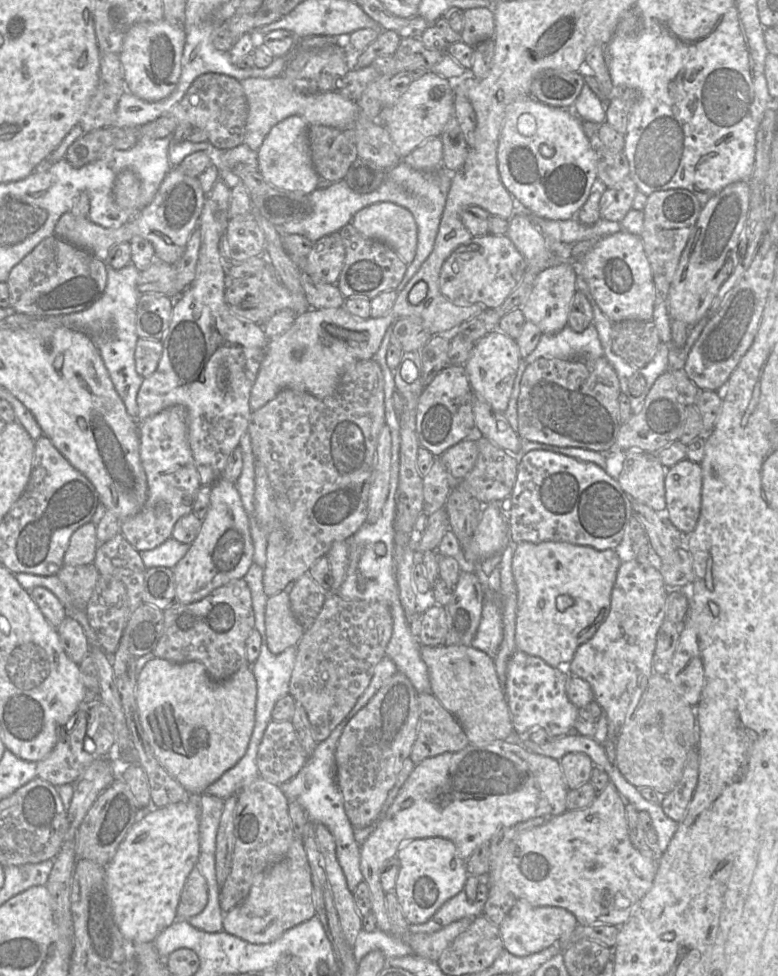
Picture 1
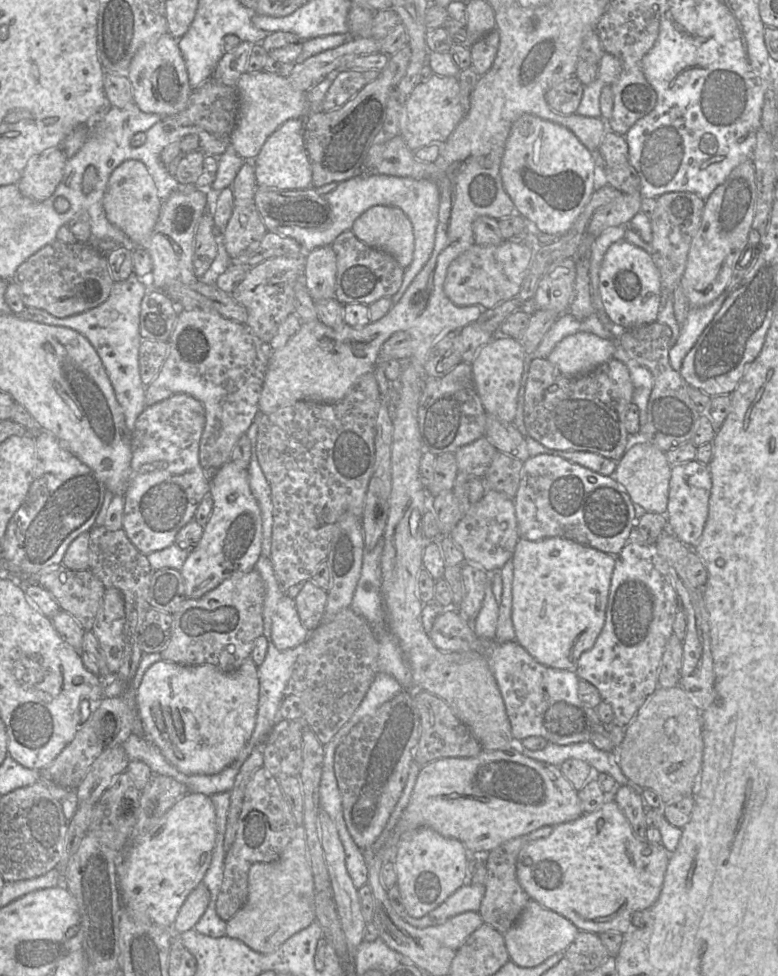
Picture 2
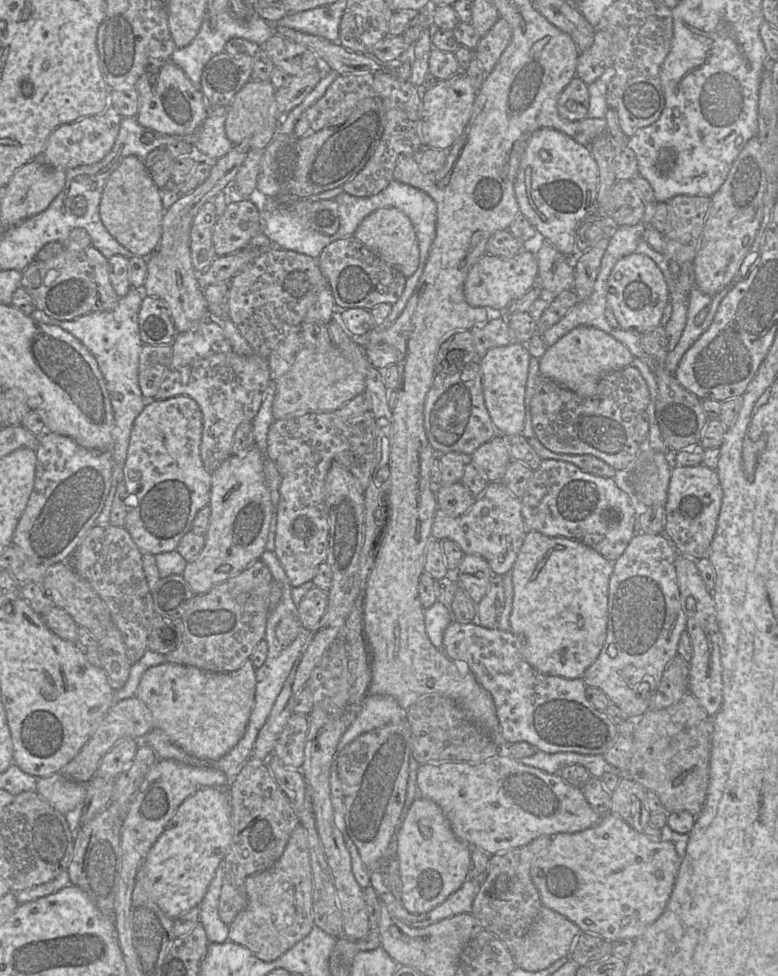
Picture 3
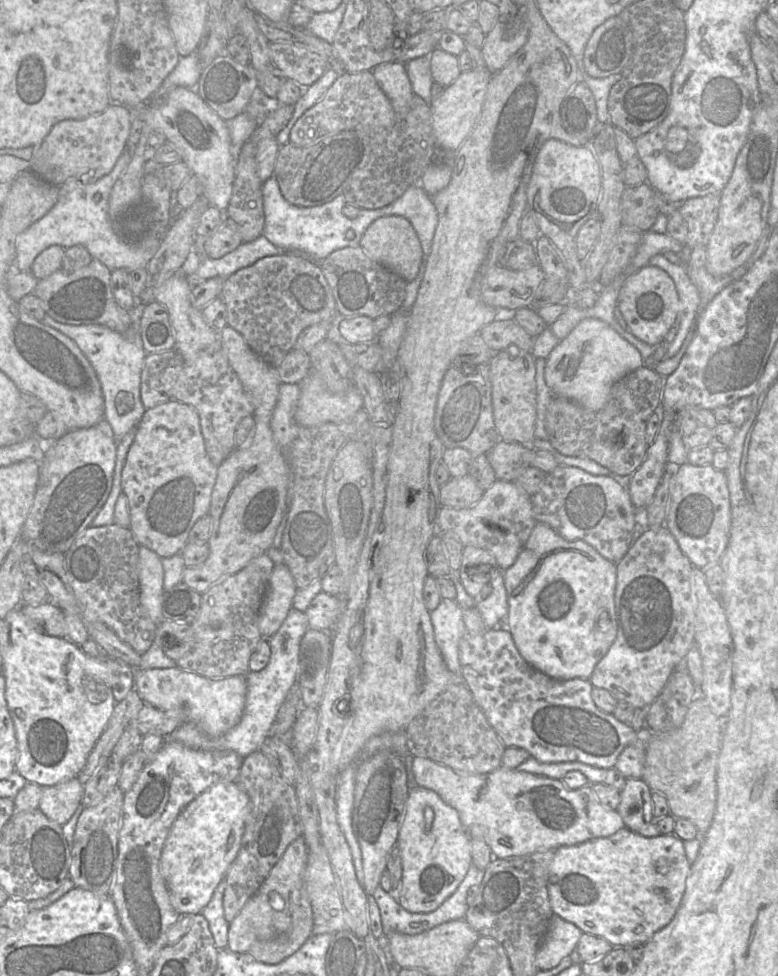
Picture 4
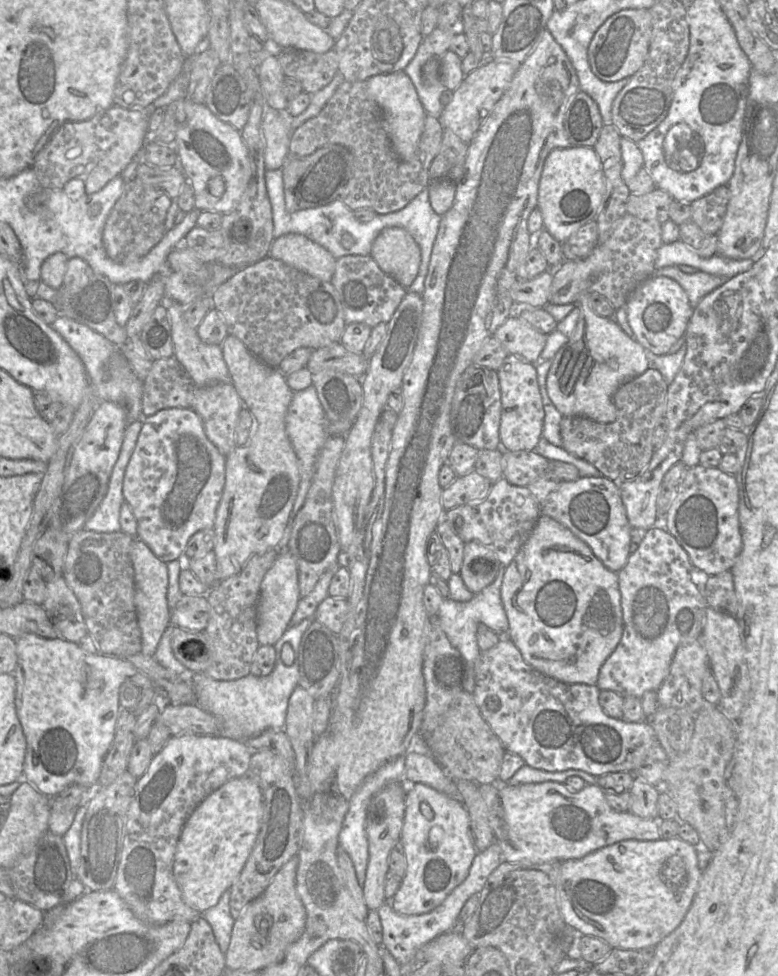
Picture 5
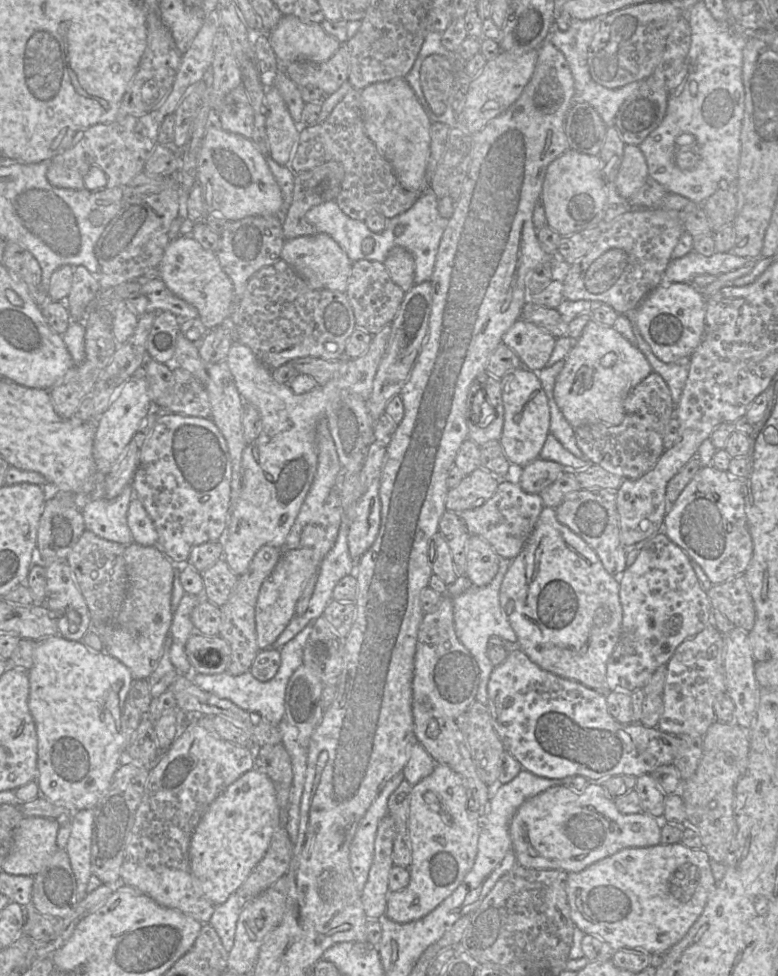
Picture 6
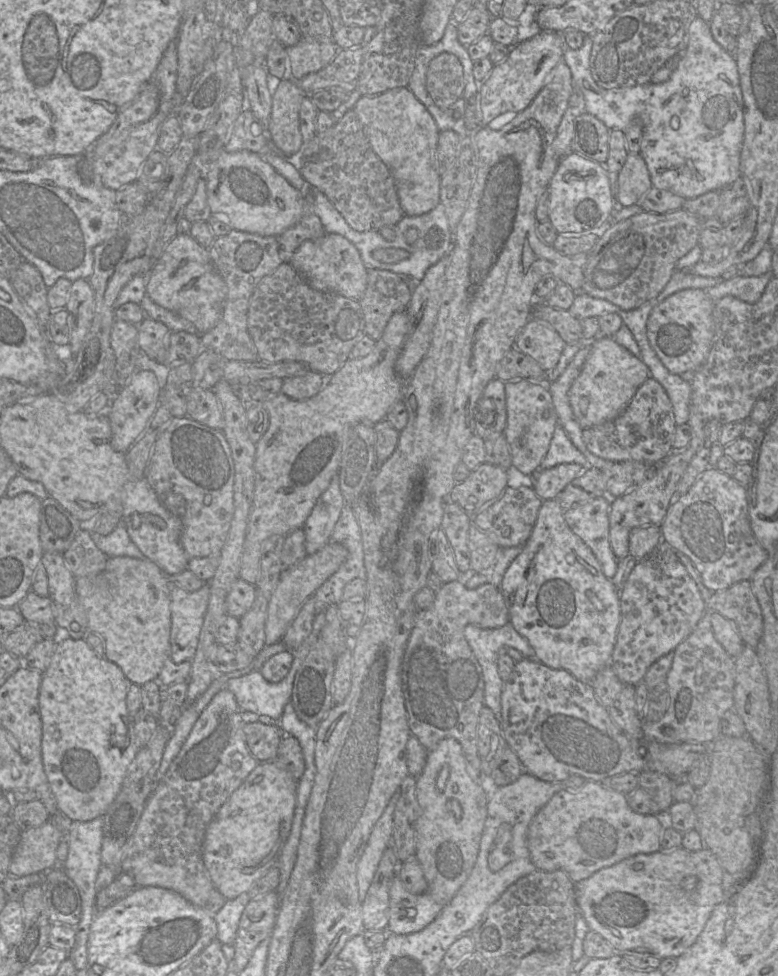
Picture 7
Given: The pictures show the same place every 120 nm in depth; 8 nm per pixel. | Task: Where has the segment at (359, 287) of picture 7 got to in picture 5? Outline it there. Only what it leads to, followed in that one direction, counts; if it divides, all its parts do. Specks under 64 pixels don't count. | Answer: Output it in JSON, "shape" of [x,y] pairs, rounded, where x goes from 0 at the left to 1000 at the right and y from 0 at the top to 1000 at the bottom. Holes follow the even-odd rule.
{"shape":[[[387,240],[352,245],[346,262],[416,289],[424,289],[431,278],[428,261]]]}

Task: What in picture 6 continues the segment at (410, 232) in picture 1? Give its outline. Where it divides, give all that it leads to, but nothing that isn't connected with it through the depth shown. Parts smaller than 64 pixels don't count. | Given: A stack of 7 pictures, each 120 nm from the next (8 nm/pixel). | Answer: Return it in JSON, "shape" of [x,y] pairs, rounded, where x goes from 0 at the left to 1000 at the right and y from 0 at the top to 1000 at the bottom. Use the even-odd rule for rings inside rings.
{"shape":[[[515,252],[505,253],[492,272],[504,288],[521,300],[532,292],[533,268],[530,260]]]}

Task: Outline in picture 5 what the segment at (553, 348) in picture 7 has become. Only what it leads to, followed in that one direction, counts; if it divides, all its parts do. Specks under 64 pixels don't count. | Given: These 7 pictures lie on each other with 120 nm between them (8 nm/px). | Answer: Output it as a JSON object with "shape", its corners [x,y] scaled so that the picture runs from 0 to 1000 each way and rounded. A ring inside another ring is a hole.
{"shape":[[[656,324],[635,340],[654,363],[671,366],[674,370],[689,373],[701,356],[703,343],[681,334],[666,324]]]}

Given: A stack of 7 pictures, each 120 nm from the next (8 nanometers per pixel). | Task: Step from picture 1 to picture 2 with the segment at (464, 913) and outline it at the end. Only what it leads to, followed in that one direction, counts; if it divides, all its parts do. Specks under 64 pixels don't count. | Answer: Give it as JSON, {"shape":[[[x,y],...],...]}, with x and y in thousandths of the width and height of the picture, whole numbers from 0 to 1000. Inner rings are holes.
{"shape":[[[598,905],[558,932],[541,941],[531,941],[521,934],[518,943],[535,951],[546,951],[600,933],[616,934],[623,916],[623,907]]]}

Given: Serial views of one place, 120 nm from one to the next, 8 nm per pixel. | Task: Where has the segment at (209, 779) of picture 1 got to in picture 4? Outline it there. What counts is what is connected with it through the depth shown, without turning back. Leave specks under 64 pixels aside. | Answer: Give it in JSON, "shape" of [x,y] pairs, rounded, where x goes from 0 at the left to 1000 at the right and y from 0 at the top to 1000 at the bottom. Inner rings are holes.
{"shape":[[[228,683],[174,685],[174,707],[190,722],[254,743],[266,753],[281,755],[302,745],[312,732],[316,692],[271,696]]]}

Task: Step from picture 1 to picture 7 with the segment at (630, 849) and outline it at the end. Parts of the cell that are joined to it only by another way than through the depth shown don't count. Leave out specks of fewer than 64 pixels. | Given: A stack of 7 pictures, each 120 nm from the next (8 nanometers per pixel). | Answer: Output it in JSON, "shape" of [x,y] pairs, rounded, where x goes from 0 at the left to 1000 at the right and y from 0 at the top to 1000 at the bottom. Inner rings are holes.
{"shape":[[[877,867],[864,871],[821,874],[739,905],[740,924],[758,953],[778,961],[797,978],[829,975],[848,982],[870,983],[893,966],[916,931],[933,919],[929,893],[920,876],[910,869],[887,872]]]}

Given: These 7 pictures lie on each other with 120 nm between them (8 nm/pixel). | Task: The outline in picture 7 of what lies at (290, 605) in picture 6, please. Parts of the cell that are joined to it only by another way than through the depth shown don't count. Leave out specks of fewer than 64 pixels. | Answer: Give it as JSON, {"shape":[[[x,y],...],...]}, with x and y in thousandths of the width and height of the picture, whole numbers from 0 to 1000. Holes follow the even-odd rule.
{"shape":[[[423,555],[409,566],[395,569],[383,578],[365,583],[357,598],[344,617],[343,633],[341,638],[341,661],[351,661],[364,654],[371,640],[380,632],[388,620],[424,592],[447,571],[447,564],[437,556]]]}

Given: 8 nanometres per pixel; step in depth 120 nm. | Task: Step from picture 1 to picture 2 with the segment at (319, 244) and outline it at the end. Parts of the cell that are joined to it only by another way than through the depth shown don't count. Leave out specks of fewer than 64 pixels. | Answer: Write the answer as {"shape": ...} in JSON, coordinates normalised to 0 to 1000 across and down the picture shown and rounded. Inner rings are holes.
{"shape":[[[425,251],[392,259],[391,289],[402,308],[429,304],[432,283],[432,261]]]}

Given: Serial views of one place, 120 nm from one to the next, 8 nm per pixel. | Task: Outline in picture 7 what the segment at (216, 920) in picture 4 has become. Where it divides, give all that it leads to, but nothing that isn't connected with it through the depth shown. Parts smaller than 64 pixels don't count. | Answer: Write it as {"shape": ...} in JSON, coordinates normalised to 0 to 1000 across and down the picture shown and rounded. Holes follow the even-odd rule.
{"shape":[[[311,915],[297,922],[290,921],[285,930],[275,938],[279,948],[278,962],[284,967],[301,969],[308,941],[320,923],[319,915]]]}

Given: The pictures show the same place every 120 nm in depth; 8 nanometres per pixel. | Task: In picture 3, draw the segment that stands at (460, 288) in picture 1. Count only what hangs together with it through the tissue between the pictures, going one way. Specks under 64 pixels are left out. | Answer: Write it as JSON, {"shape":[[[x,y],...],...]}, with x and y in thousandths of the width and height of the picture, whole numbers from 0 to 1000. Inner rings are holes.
{"shape":[[[672,256],[656,265],[622,260],[604,276],[596,291],[596,303],[609,315],[649,318],[662,306],[692,291],[692,267],[689,262]]]}

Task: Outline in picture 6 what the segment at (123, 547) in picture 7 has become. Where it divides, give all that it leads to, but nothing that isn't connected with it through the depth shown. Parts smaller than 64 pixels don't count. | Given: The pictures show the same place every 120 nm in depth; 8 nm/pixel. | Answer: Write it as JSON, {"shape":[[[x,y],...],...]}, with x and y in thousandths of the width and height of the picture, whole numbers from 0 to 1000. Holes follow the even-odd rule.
{"shape":[[[163,496],[147,511],[132,509],[114,513],[105,523],[109,542],[131,552],[166,558],[171,551],[163,537],[163,524],[171,509],[170,498]]]}

